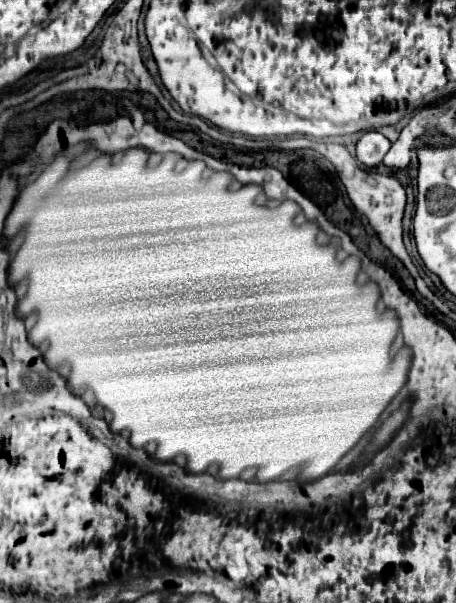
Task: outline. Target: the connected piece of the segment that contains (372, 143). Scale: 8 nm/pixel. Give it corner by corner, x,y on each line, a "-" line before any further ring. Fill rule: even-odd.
366,132
356,144
356,158
364,166
376,166
376,164
382,162
388,148
390,148
390,142
388,142
388,138
384,134

